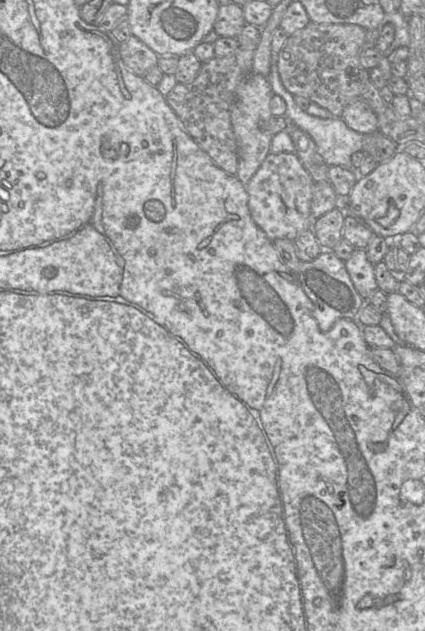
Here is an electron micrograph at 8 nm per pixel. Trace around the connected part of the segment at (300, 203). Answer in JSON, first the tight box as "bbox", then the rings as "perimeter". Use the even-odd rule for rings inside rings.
{"bbox":[245,153,314,240],"perimeter":[[[269,153],[245,186],[252,219],[267,237],[294,240],[300,233],[312,229],[311,201],[314,180],[295,153]]]}

